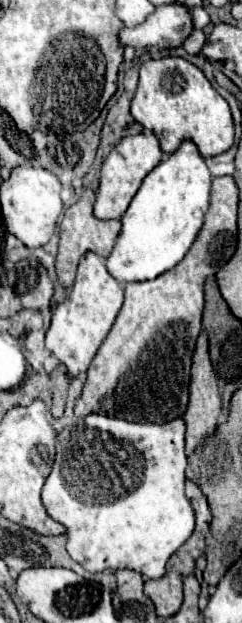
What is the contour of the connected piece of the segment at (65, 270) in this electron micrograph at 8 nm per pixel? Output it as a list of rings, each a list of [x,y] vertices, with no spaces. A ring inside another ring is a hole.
[[[85,190],[83,196],[71,208],[67,208],[61,228],[59,228],[61,242],[59,242],[59,252],[57,252],[57,276],[65,288],[71,288],[75,282],[75,272],[77,272],[77,264],[79,264],[81,256],[85,252],[95,252],[95,254],[107,258],[121,232],[121,220],[97,220],[93,216],[93,202],[95,202],[93,190]]]

